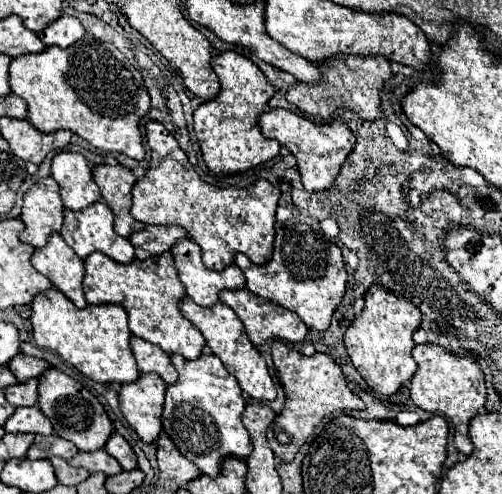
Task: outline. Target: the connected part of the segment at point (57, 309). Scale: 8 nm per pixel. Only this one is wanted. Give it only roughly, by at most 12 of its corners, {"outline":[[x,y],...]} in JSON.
{"outline":[[31,303],[39,347],[99,383],[139,379],[121,305]]}

